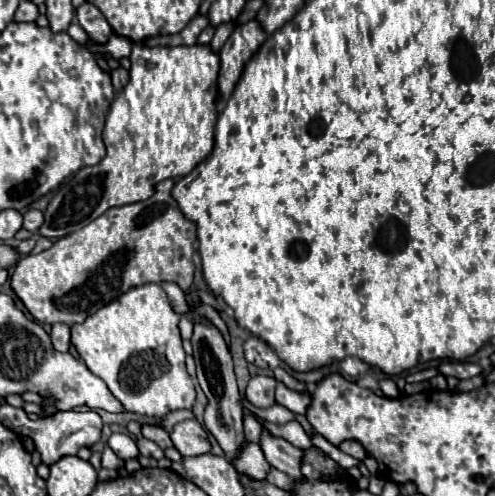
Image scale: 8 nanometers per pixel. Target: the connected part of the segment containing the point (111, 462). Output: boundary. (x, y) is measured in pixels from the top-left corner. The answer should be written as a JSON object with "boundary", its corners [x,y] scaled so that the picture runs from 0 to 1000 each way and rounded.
{"boundary":[[[218,899],[212,901],[204,919],[204,940],[218,946],[236,946],[240,935],[238,919]]]}

